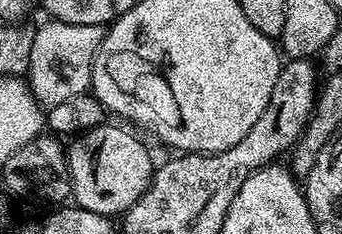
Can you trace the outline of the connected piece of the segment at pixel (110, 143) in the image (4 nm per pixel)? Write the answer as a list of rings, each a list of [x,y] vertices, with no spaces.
[[[101,125],[83,132],[67,144],[68,172],[70,173],[72,199],[75,206],[85,207],[99,215],[120,217],[136,204],[138,197],[142,197],[142,193],[146,193],[154,174],[154,162],[152,163],[151,153],[144,148],[143,141],[135,139],[131,135],[133,132],[127,126],[124,126],[125,128],[108,126]]]

